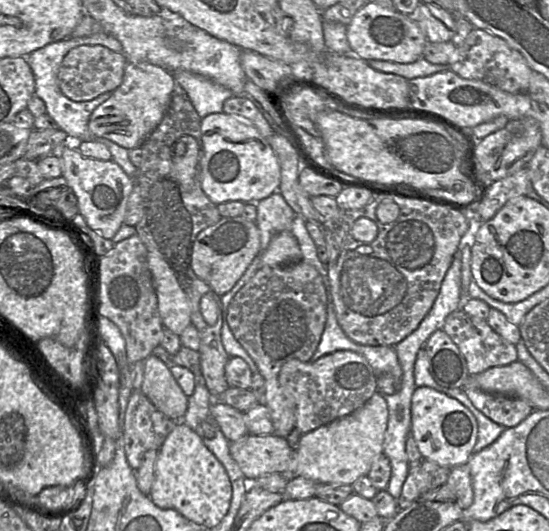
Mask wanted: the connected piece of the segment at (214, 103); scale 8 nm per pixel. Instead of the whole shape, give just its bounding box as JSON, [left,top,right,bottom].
[171,70,234,118]

